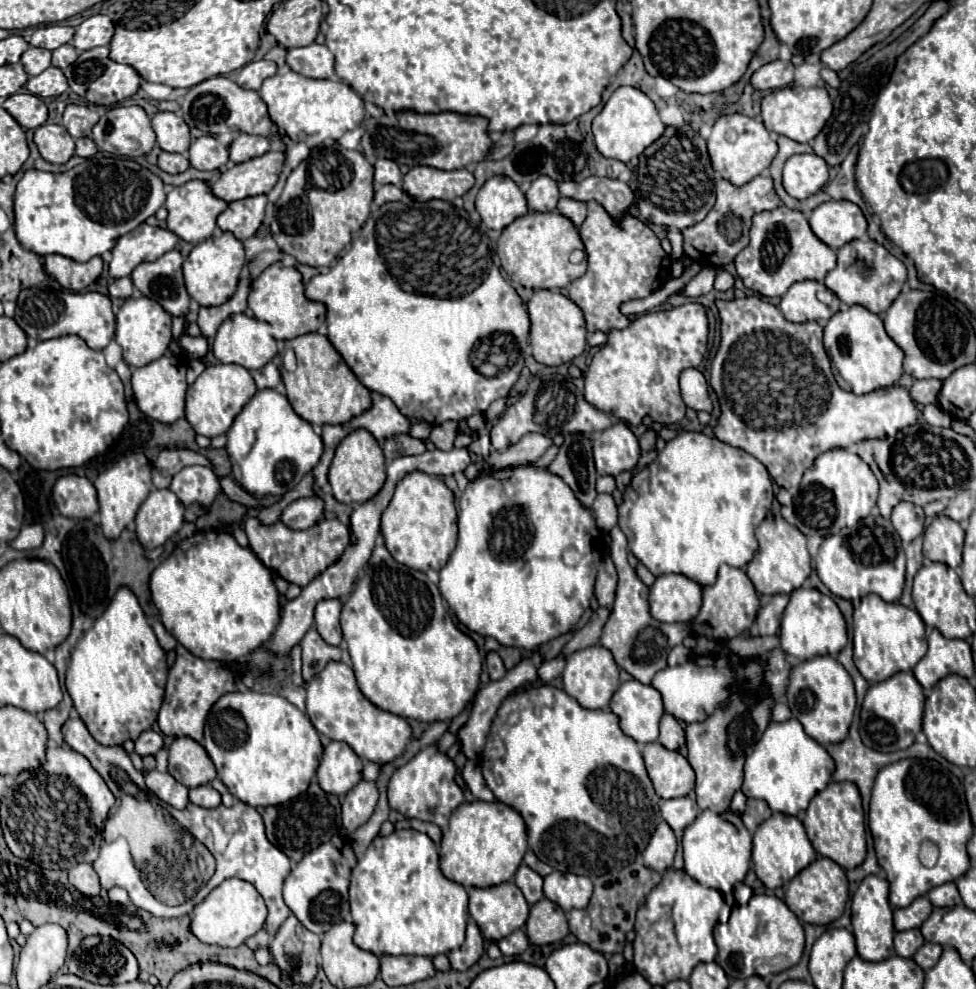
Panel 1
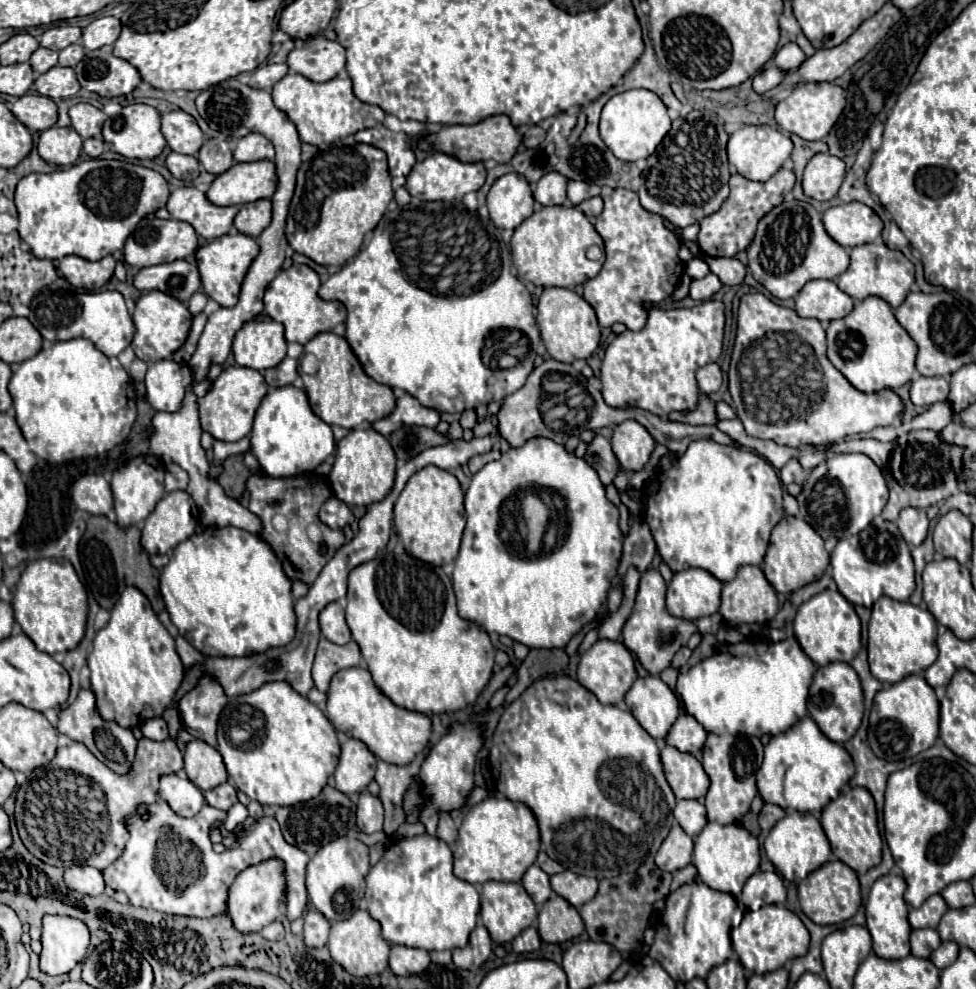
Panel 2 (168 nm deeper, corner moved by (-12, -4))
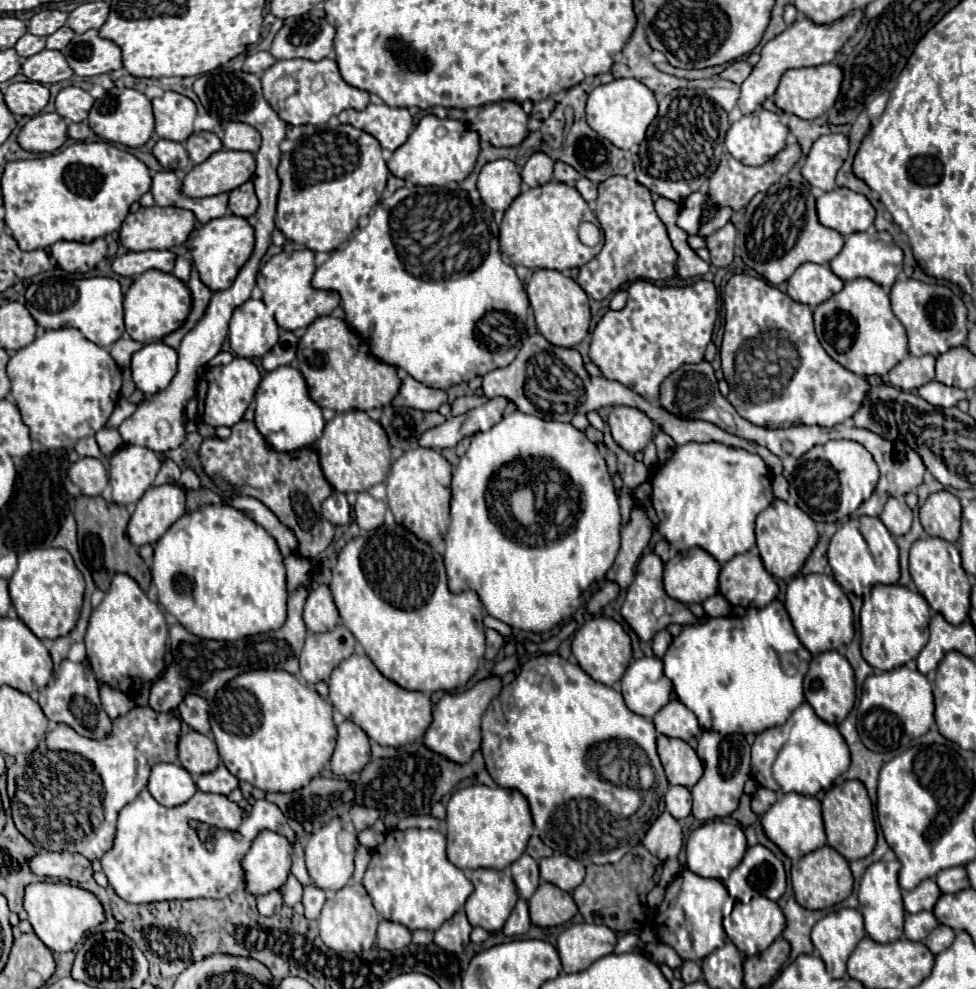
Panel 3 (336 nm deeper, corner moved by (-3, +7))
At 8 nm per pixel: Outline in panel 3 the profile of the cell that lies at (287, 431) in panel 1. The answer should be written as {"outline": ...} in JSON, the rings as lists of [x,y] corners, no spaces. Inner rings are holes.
{"outline":[[[284,366],[268,372],[262,378],[254,400],[256,400],[254,424],[272,450],[296,452],[304,446],[312,446],[322,436],[322,430],[324,430],[322,410],[318,404],[310,400],[306,382],[296,368]]]}

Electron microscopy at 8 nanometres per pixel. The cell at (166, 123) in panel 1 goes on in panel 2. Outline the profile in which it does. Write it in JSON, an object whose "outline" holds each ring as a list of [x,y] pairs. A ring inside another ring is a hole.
{"outline":[[[181,109],[163,113],[161,131],[167,139],[167,145],[173,151],[185,153],[185,155],[195,155],[201,149],[203,139],[205,139],[205,135],[199,129],[197,121]]]}

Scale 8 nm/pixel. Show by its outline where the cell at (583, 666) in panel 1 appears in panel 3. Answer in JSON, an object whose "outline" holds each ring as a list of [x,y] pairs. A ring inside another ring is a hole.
{"outline":[[[592,618],[576,632],[572,640],[572,654],[576,656],[580,668],[584,668],[588,676],[592,676],[592,680],[614,686],[616,682],[620,682],[622,674],[628,668],[628,662],[632,658],[632,644],[624,628],[612,618]]]}

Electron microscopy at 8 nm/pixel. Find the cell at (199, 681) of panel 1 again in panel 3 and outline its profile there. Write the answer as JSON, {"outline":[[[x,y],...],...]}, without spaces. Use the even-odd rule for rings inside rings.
{"outline":[[[186,694],[184,700],[178,706],[180,718],[196,732],[200,734],[210,734],[210,724],[208,724],[208,702],[198,696],[198,694]]]}

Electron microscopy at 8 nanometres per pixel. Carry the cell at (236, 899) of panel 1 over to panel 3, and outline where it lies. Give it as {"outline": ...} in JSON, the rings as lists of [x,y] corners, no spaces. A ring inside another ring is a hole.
{"outline":[[[262,830],[252,842],[240,866],[244,868],[244,882],[252,896],[262,896],[280,890],[292,866],[290,842],[270,830]]]}

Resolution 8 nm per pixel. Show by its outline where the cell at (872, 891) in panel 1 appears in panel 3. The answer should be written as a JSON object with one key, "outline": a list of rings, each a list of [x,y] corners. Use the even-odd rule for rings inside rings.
{"outline":[[[874,862],[866,868],[860,888],[858,888],[858,902],[860,902],[860,912],[864,916],[864,928],[866,934],[872,936],[876,942],[892,942],[900,940],[904,936],[904,906],[902,906],[902,894],[898,886],[898,870],[900,862]]]}

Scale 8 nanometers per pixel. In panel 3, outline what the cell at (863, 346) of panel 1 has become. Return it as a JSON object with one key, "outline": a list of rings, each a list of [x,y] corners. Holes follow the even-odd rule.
{"outline":[[[872,280],[846,282],[842,292],[814,310],[816,334],[822,348],[846,370],[860,376],[884,376],[908,356],[906,330],[890,308],[888,294]]]}

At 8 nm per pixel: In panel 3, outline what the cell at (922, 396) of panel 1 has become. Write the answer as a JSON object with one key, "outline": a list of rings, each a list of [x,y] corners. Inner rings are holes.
{"outline":[[[906,356],[886,374],[886,380],[904,392],[914,392],[920,386],[934,380],[934,366],[936,366],[934,356],[920,356],[920,358]]]}

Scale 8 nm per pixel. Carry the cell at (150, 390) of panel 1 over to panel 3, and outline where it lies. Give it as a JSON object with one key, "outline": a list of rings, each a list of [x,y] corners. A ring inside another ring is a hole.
{"outline":[[[162,342],[146,344],[132,356],[132,378],[136,388],[146,396],[162,392],[176,374],[176,360],[174,348]]]}

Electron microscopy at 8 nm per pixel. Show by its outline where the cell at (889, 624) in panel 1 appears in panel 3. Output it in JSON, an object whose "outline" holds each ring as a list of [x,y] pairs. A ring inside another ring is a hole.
{"outline":[[[874,584],[872,588],[854,590],[861,596],[863,606],[860,612],[860,632],[862,632],[862,656],[876,670],[892,670],[908,664],[920,654],[926,644],[931,619],[930,606],[918,592],[896,584]]]}

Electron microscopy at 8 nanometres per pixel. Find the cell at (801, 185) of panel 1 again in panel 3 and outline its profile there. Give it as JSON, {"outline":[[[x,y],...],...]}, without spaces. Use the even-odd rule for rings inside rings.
{"outline":[[[828,134],[820,136],[816,144],[812,144],[806,162],[802,166],[802,176],[814,188],[830,192],[834,188],[834,178],[840,166],[848,156],[848,138],[844,134]]]}

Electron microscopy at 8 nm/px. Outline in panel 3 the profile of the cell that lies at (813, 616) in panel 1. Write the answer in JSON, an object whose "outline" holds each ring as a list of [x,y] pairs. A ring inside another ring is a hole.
{"outline":[[[824,574],[796,576],[788,584],[784,606],[788,608],[790,620],[796,628],[796,634],[800,636],[800,642],[812,654],[820,654],[826,650],[842,650],[854,638],[854,626],[852,626],[854,616],[852,616],[850,600],[840,590],[840,586],[832,576],[824,576]]]}

